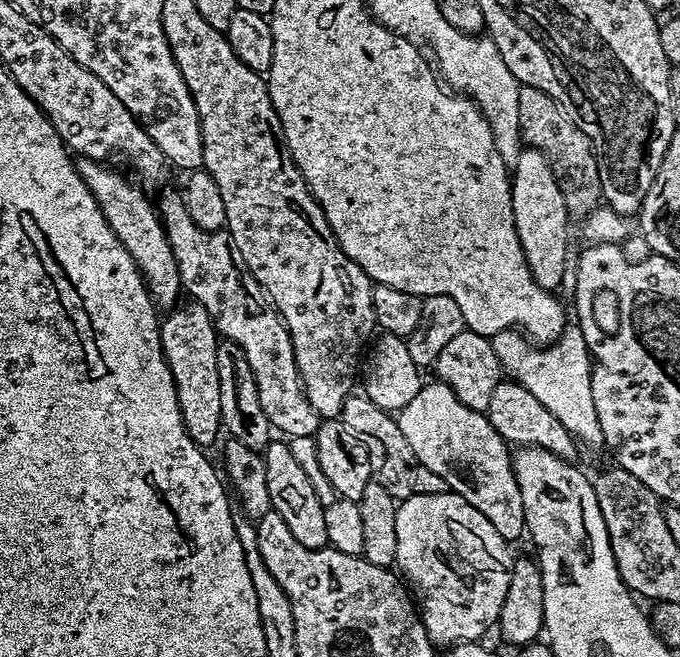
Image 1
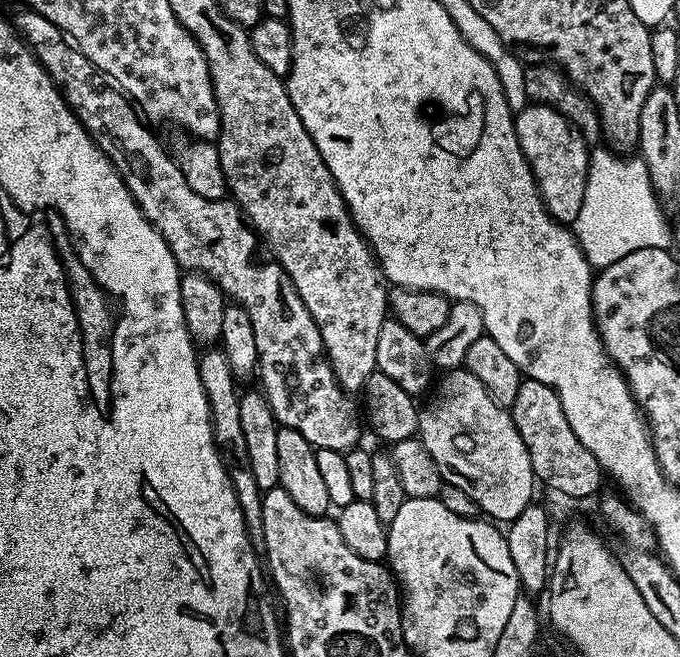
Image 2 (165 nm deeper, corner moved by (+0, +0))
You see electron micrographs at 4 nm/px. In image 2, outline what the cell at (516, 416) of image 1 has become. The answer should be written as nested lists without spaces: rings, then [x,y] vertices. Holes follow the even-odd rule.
[[[521,379],[518,395],[510,411],[514,426],[526,446],[526,454],[530,454],[533,477],[539,483],[541,480],[546,487],[572,500],[584,500],[592,495],[595,497],[601,491],[602,469],[598,458],[594,458],[594,454],[590,454],[590,450],[578,442],[578,434],[570,430],[570,422],[566,422],[566,410],[562,410],[562,402],[554,388],[537,380]]]

